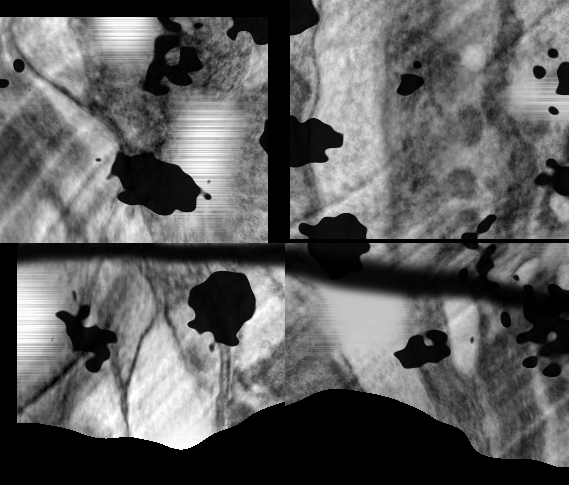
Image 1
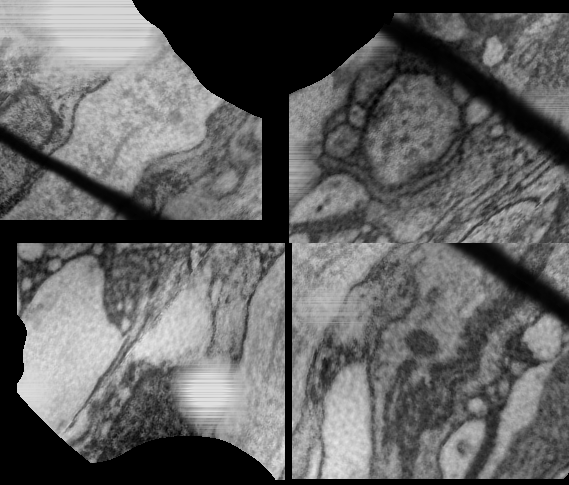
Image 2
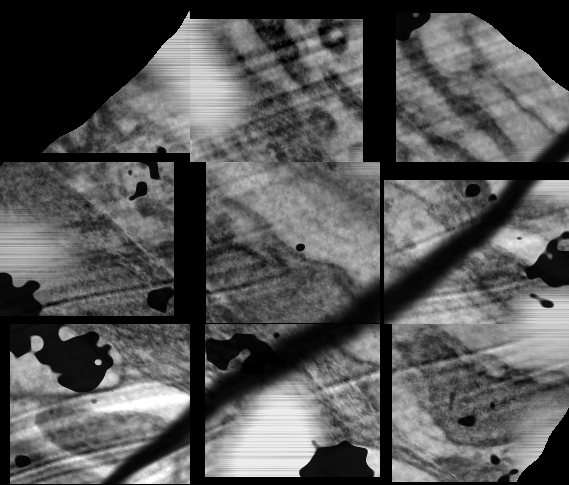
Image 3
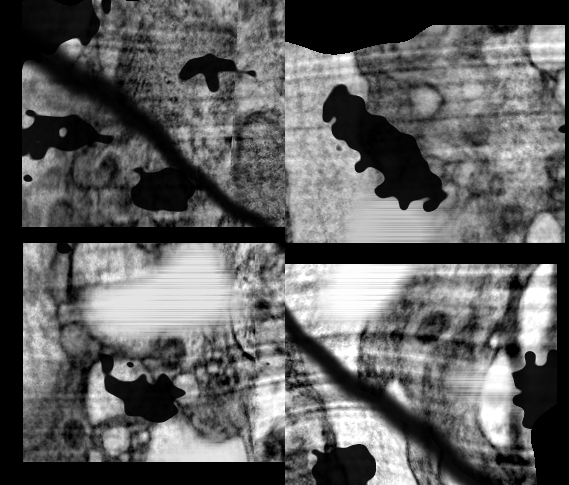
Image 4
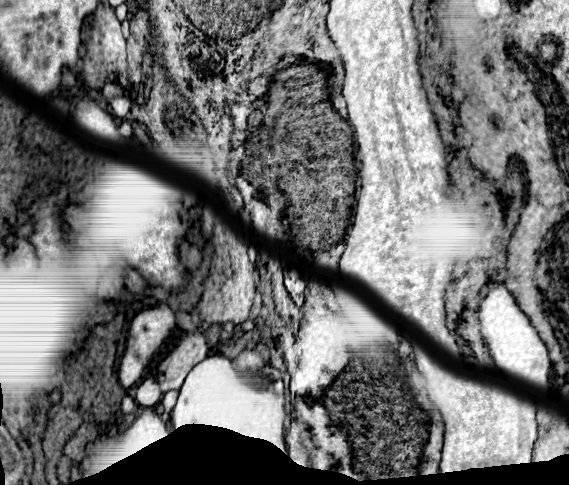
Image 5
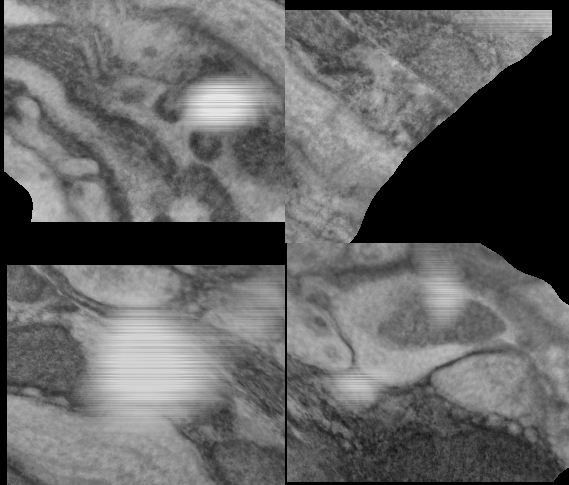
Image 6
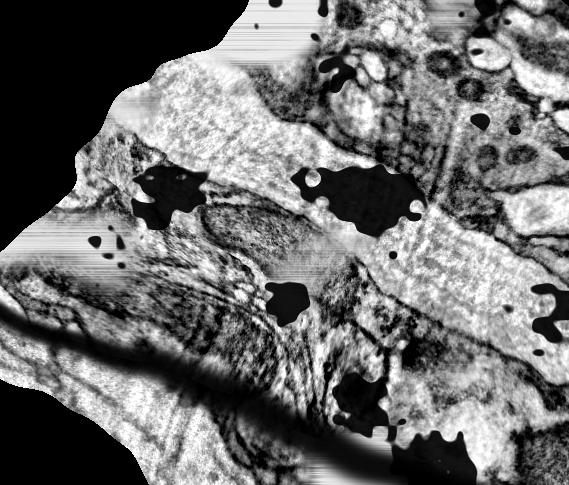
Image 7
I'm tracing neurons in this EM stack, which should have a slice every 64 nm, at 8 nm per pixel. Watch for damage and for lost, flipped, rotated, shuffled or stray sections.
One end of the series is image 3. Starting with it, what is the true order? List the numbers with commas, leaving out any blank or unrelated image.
3, 6, 1, 5, 2, 4, 7

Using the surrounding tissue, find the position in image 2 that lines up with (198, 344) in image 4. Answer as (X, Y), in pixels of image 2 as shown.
(422, 228)

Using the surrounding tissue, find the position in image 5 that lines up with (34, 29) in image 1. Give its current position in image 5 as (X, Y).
(99, 50)

